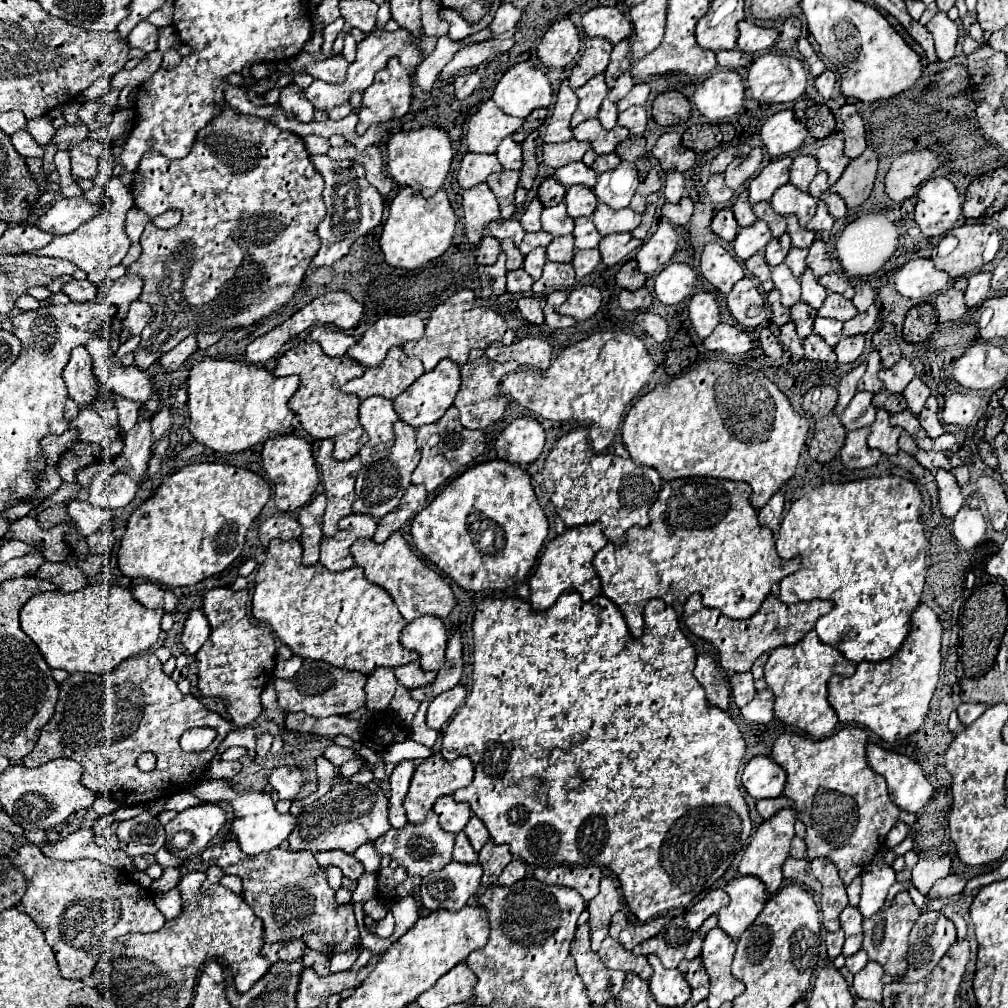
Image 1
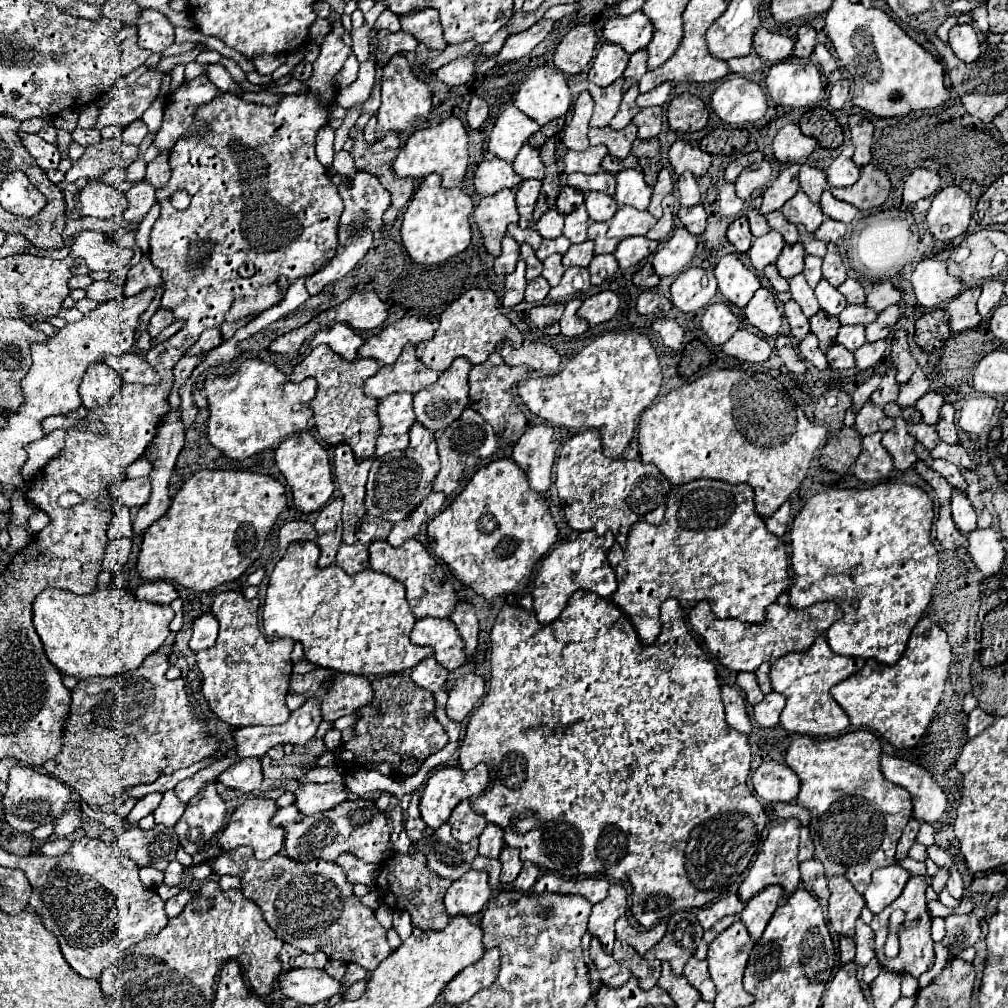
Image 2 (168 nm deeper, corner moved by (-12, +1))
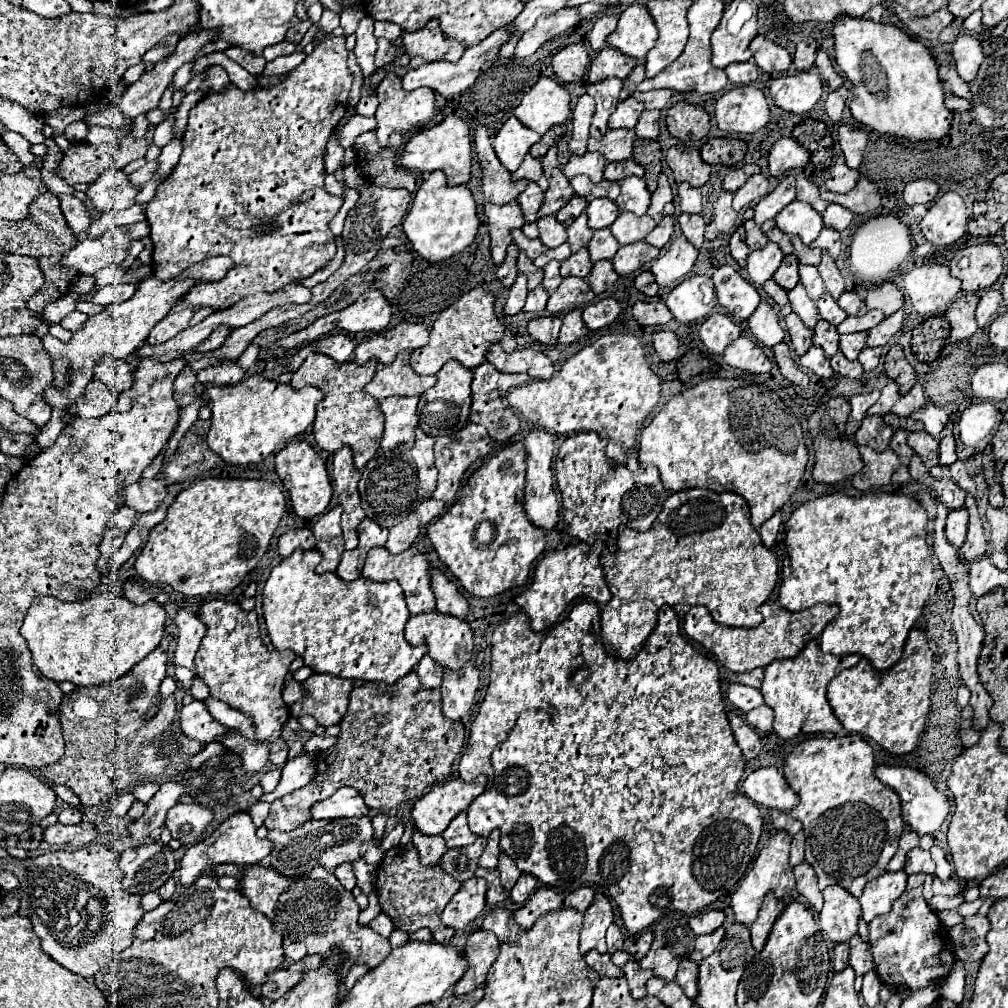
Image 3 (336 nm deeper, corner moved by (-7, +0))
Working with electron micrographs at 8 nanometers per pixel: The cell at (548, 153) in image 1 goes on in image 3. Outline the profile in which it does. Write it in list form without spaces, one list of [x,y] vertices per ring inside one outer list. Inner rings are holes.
[[[585,152],[583,156],[571,156],[563,174],[567,178],[571,176],[579,176],[585,174],[589,176],[593,182],[601,182],[603,180],[603,168],[605,168],[607,160],[599,154],[599,152]]]

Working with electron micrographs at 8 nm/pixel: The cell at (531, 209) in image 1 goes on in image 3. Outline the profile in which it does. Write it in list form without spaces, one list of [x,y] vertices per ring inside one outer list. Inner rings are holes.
[[[543,216],[543,218],[539,218],[537,226],[539,226],[539,240],[547,248],[555,248],[555,246],[559,246],[559,244],[563,244],[567,240],[565,226],[561,222],[557,222],[555,216]]]

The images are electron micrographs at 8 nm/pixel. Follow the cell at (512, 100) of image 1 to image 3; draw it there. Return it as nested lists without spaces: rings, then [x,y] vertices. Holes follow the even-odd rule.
[[[541,76],[541,78],[535,82],[535,86],[523,96],[521,104],[515,108],[515,116],[517,116],[525,126],[529,126],[531,130],[535,130],[535,132],[539,132],[539,134],[543,136],[551,126],[563,124],[563,122],[569,118],[569,112],[571,112],[569,100],[571,100],[571,98],[569,98],[569,92],[563,88],[563,84],[559,84],[555,78],[545,78],[545,76]]]

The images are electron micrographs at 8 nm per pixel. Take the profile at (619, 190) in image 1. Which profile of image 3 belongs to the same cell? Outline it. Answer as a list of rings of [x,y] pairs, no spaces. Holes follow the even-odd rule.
[[[627,176],[619,182],[619,186],[621,186],[621,194],[615,200],[619,210],[643,216],[649,208],[649,198],[651,198],[651,194],[645,186],[645,180],[637,178],[637,176]]]

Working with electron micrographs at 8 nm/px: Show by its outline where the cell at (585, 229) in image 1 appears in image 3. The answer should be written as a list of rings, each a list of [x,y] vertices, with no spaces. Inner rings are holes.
[[[601,228],[601,230],[593,232],[593,238],[591,238],[587,248],[589,248],[589,254],[591,254],[593,262],[611,260],[615,256],[615,252],[619,250],[619,242],[611,236],[609,228]]]

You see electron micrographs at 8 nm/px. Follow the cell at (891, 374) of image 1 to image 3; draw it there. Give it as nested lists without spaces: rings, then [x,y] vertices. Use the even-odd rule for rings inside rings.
[[[915,384],[907,394],[903,394],[899,398],[899,402],[893,406],[893,414],[897,416],[909,416],[913,410],[921,408],[925,404],[925,394],[923,394],[923,388],[921,384]]]

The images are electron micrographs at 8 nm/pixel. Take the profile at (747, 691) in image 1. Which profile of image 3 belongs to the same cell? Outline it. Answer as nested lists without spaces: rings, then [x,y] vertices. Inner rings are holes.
[[[737,682],[729,684],[727,698],[741,712],[749,712],[749,710],[753,710],[753,708],[763,704],[763,696],[761,696],[761,692],[757,688],[751,688],[751,686],[745,686],[745,684],[737,684]]]

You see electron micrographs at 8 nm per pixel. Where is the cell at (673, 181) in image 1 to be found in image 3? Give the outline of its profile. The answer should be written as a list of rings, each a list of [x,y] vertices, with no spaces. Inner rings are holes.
[[[681,182],[677,186],[677,194],[681,200],[681,212],[687,214],[699,214],[701,212],[701,192],[693,186],[689,186],[687,182]]]

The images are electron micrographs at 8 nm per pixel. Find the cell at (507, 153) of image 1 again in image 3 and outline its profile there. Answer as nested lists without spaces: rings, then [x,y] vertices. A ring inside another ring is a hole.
[[[531,154],[525,156],[525,160],[521,162],[521,166],[515,170],[513,178],[515,178],[515,180],[519,180],[519,178],[527,178],[527,180],[531,180],[531,182],[537,182],[543,190],[547,188],[547,180],[545,180],[545,176],[543,176],[541,162],[539,162],[537,158],[533,158]]]

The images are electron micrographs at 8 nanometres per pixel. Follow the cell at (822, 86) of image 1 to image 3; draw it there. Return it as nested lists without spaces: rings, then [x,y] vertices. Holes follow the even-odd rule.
[[[837,88],[837,90],[833,90],[829,96],[827,96],[827,100],[825,100],[825,110],[827,110],[827,116],[833,120],[833,122],[839,122],[839,118],[841,118],[841,112],[843,112],[843,106],[845,106],[845,102],[847,102],[847,96],[849,96],[849,92],[847,92],[847,88]]]

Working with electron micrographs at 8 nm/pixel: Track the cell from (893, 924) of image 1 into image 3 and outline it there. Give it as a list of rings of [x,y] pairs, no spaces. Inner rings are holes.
[[[911,874],[907,888],[899,900],[895,900],[887,916],[879,916],[869,924],[869,944],[873,950],[875,970],[883,984],[895,988],[923,988],[937,978],[943,978],[953,968],[953,952],[949,940],[939,940],[941,922],[923,898],[925,874]]]

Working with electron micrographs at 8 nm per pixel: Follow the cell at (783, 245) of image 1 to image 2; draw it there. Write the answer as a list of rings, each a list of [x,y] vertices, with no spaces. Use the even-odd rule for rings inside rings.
[[[794,243],[794,245],[786,245],[782,255],[778,257],[776,261],[776,267],[778,267],[778,273],[786,279],[798,275],[804,271],[804,247],[800,243]]]

